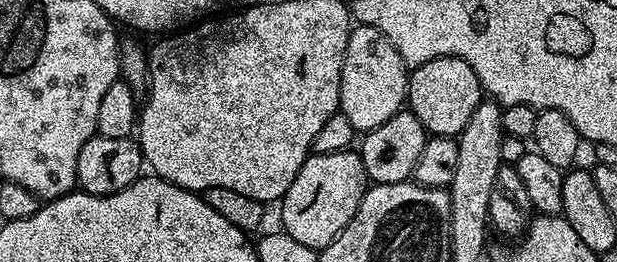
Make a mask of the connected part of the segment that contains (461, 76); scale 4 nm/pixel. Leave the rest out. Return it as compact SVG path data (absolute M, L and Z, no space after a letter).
M445 56L444 58L432 58L432 62L424 62L418 68L413 69L408 76L408 108L420 118L420 122L425 126L430 136L458 137L468 126L468 118L472 118L472 110L481 104L484 99L482 83L476 78L476 70L468 66L466 60L461 60L455 56Z

